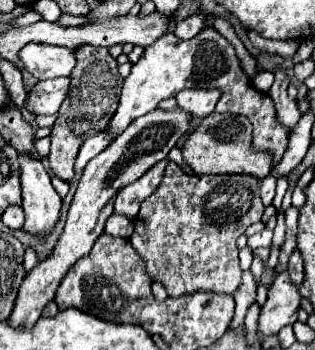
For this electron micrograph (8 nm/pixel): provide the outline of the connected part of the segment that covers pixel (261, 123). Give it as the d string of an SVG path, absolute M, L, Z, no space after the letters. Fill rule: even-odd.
M206 27L196 37L182 41L174 33L162 35L156 43L144 49L140 61L132 67L132 73L124 79L124 87L120 93L120 105L116 115L112 117L108 131L112 135L120 135L136 117L146 115L158 107L158 103L166 97L174 97L184 87L194 87L198 81L200 87L222 89L222 95L215 107L215 112L246 115L254 125L254 143L262 151L270 151L274 157L274 165L282 159L288 147L290 131L276 119L274 101L248 85L248 75L240 67L240 59L228 39L224 39L212 27Z

